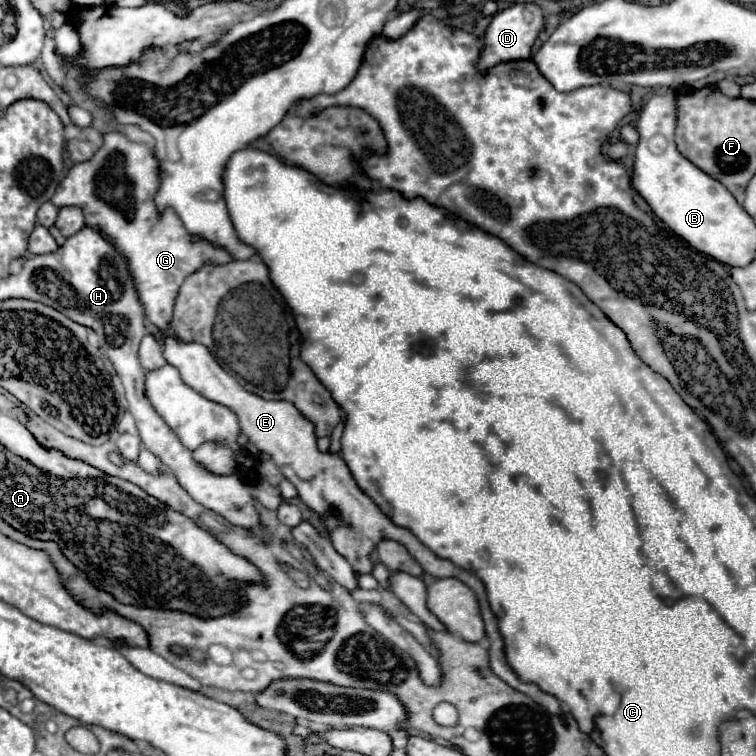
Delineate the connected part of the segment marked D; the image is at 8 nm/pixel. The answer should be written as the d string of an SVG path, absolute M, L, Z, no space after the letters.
M515 3L503 11L499 11L485 33L485 49L479 59L479 69L485 71L487 67L493 67L503 61L515 61L515 59L529 59L531 47L537 35L541 33L545 25L545 13L535 3Z

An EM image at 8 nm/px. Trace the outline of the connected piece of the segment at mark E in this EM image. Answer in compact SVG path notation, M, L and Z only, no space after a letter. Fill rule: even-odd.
M165 335L163 339L163 357L169 365L173 365L179 373L181 379L193 387L195 391L199 391L203 397L229 407L237 417L239 417L239 425L241 431L251 439L251 443L261 451L261 453L269 453L269 459L283 471L283 475L297 487L301 501L311 507L325 523L327 531L329 531L329 539L333 541L333 547L337 549L339 555L343 555L351 567L363 575L369 573L369 563L371 563L371 551L375 549L375 545L381 539L393 539L399 541L417 561L419 565L425 569L425 573L431 573L433 577L457 577L459 581L465 581L465 585L469 585L473 589L473 593L479 599L481 605L481 613L483 613L483 621L485 621L485 631L487 637L491 641L491 669L497 677L501 677L507 685L511 685L513 689L533 697L541 707L545 707L551 715L563 715L563 707L561 703L541 691L535 683L523 683L517 673L509 667L507 659L505 659L505 651L503 651L503 637L497 629L497 619L489 607L487 601L487 593L483 587L483 581L479 577L475 577L473 573L453 565L447 559L439 559L435 557L429 549L425 549L425 545L421 545L421 541L417 537L413 537L411 531L393 525L393 521L389 521L389 517L385 517L385 513L381 513L381 509L373 503L373 499L363 493L359 489L359 485L353 481L353 475L349 473L347 463L343 461L341 455L337 453L321 453L317 449L317 437L315 437L315 427L311 421L307 421L293 403L289 401L267 401L259 395L253 395L249 391L245 391L245 387L241 387L237 383L237 379L233 375L229 375L217 361L215 357L209 353L209 349L197 341L193 343L183 343L179 337L175 335ZM331 509L339 509L341 517L331 517L329 511Z

